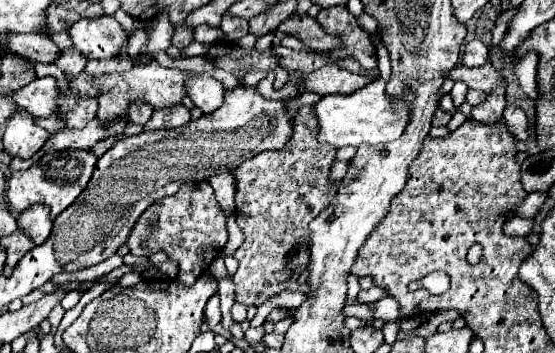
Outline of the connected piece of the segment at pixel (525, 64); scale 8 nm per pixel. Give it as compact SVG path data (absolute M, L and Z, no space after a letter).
M527 51L527 55L523 55L517 65L515 65L515 75L519 81L519 87L525 95L529 95L531 99L537 97L537 53L535 51Z

